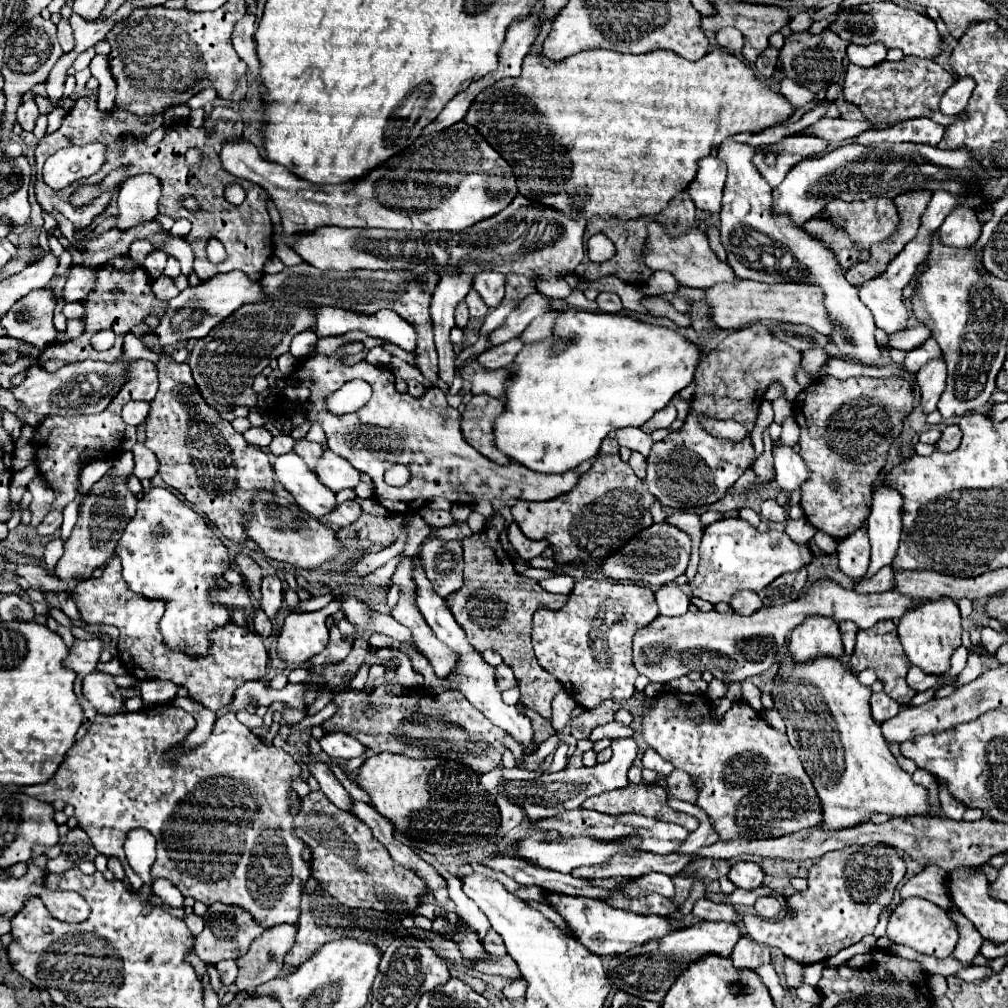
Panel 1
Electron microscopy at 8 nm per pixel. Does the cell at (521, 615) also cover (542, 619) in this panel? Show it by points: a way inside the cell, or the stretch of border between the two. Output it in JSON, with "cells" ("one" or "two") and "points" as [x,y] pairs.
{"cells":"two","points":[[549,674],[549,672],[539,666],[534,653],[531,636],[533,614],[543,608],[547,610],[560,610],[567,603],[568,595]]}

